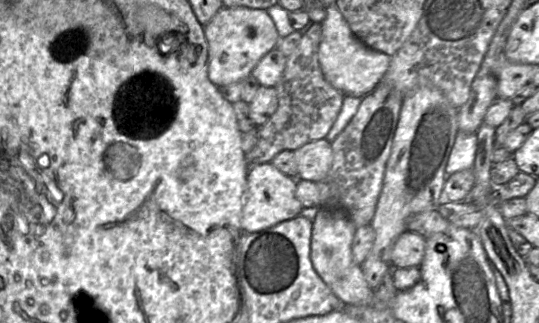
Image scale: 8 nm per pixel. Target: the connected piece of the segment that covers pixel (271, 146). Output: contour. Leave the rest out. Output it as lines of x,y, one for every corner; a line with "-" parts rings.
313,23
309,30
301,37
299,45
286,59
283,75
274,87
278,97
278,106
266,123
258,128
258,140
252,150
244,154
248,171
250,166
269,163
283,150
294,151
311,141
323,139
335,123
345,95
335,89
325,79
319,64
319,45
322,38
321,23

